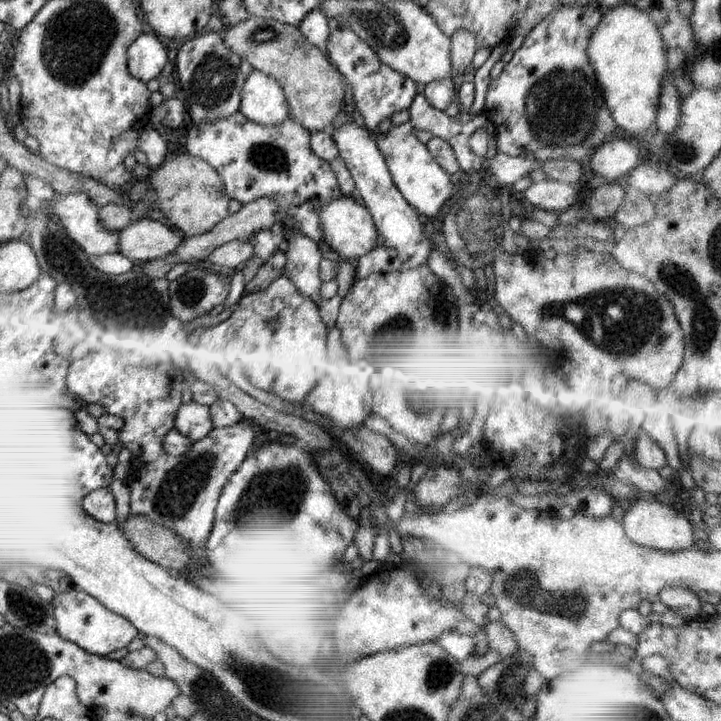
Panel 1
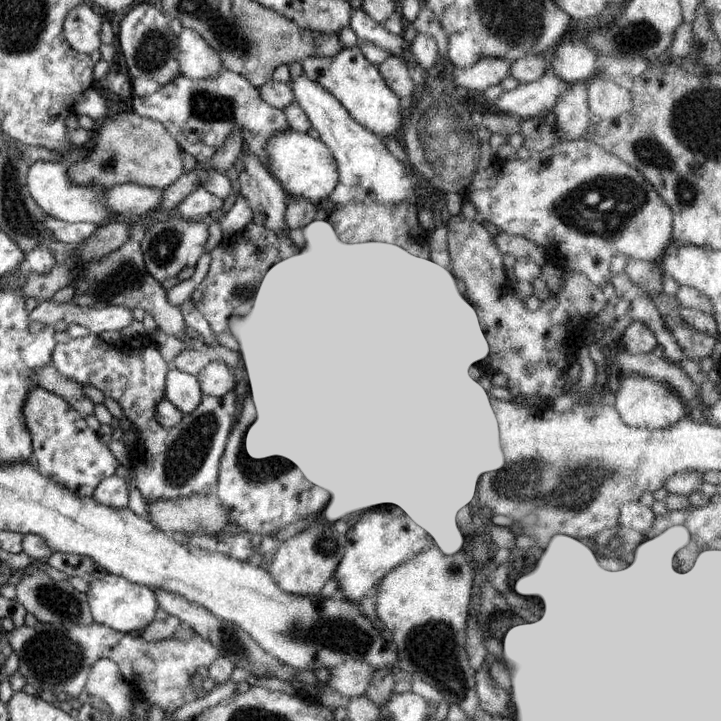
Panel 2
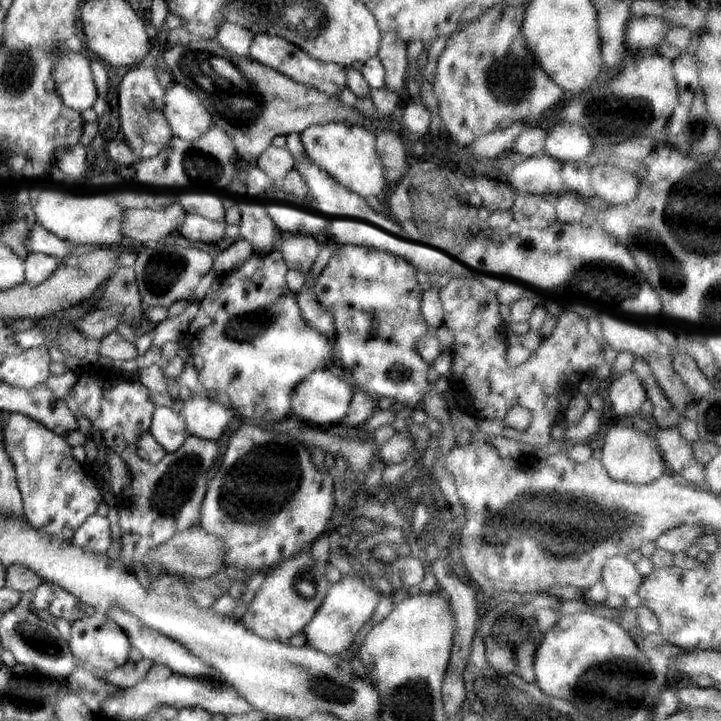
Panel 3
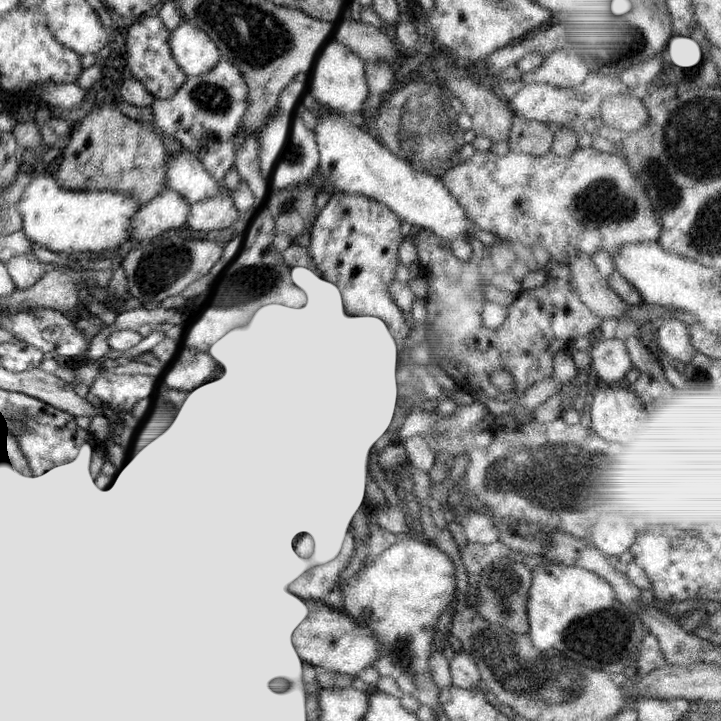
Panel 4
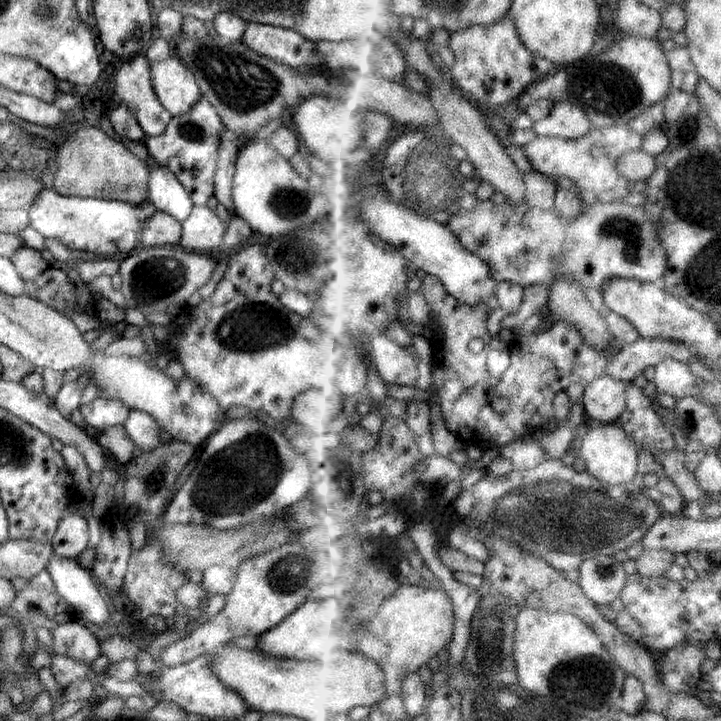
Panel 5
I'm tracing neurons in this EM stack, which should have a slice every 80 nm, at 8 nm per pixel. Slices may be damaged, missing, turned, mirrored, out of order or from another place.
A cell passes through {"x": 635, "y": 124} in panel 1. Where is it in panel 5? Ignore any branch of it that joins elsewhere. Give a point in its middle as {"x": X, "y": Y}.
{"x": 558, "y": 18}

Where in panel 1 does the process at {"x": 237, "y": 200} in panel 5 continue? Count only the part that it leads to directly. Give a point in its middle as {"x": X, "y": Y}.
{"x": 348, "y": 228}

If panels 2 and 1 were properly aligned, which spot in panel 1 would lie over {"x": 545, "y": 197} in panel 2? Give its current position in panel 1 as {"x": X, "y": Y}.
{"x": 563, "y": 294}

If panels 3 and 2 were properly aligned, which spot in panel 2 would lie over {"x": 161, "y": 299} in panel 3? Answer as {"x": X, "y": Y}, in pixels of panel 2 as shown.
{"x": 165, "y": 269}

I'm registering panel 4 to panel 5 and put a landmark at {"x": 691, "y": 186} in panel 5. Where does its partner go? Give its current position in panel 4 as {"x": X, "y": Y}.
{"x": 690, "y": 134}

